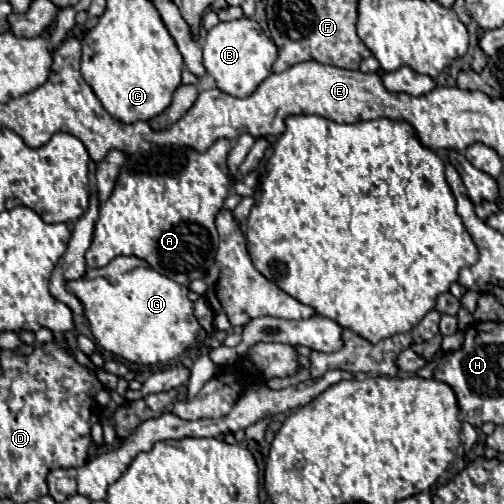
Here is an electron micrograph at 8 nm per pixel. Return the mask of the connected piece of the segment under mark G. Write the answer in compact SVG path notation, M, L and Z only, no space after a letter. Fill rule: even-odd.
M134 255L114 257L106 267L88 269L84 277L76 281L68 281L66 287L82 301L94 339L106 351L112 351L118 357L124 357L140 365L156 365L178 357L192 345L198 345L196 335L200 331L200 323L194 317L194 303L188 299L188 287L160 275L144 259L138 259Z

